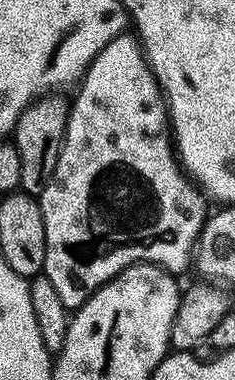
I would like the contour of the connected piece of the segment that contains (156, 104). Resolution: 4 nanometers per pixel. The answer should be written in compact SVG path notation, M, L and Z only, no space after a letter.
M122 34L111 42L107 42L107 46L103 46L103 50L93 59L91 66L86 70L76 89L76 91L78 90L77 97L74 98L69 112L67 111L65 145L61 147L59 162L55 166L53 177L49 179L39 197L43 214L43 230L47 230L47 258L43 275L51 278L51 283L54 284L55 291L59 293L59 299L63 301L63 306L70 310L81 308L83 302L87 302L87 298L91 298L91 294L95 294L95 290L102 288L108 280L115 278L122 270L133 264L157 264L166 272L180 274L188 264L190 267L195 256L197 239L205 225L206 197L201 189L185 175L175 155L169 127L169 109L165 106L165 96L161 93L161 87L157 85L157 79L149 68L149 63L145 61L145 54L141 51L140 43L132 35L130 36Z

